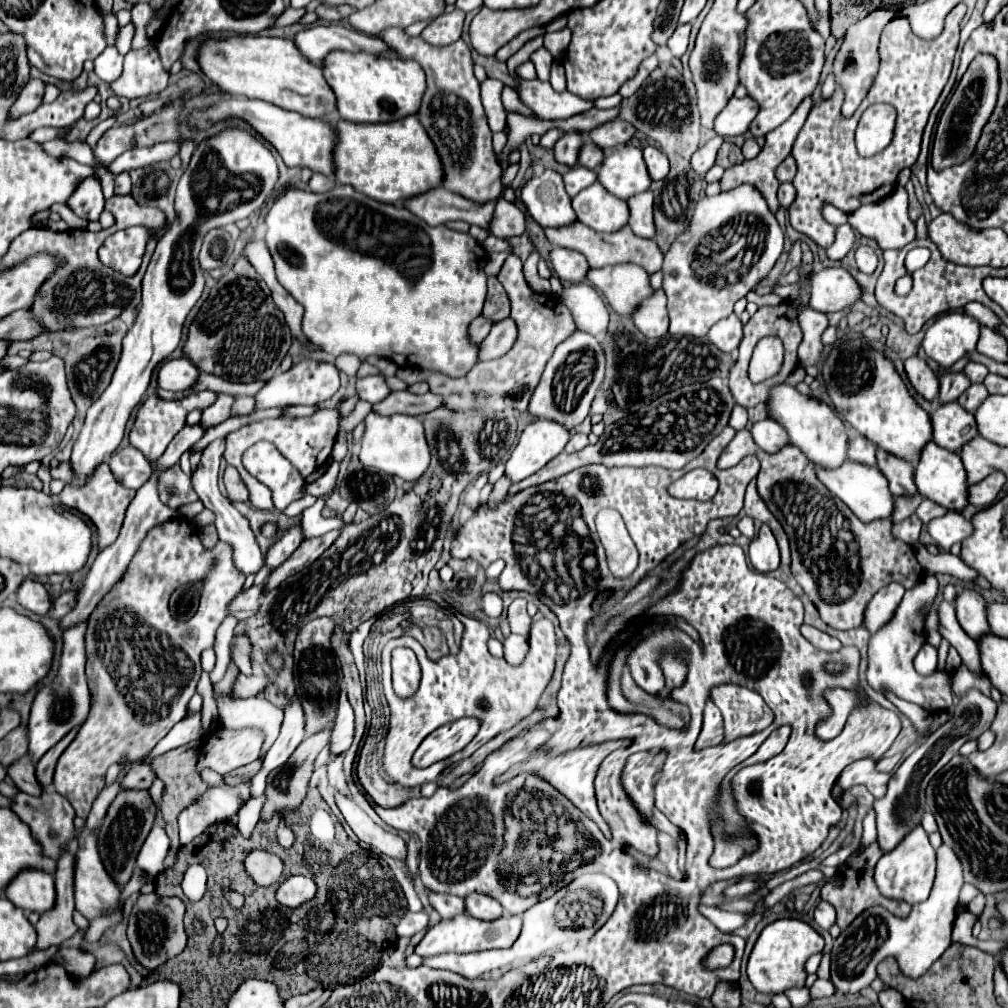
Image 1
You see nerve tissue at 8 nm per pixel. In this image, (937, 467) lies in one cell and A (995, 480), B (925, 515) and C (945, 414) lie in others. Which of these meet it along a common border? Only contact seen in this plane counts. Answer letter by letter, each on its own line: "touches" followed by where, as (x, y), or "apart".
A: touches (968, 493)
B: touches (936, 503)
C: touches (944, 447)

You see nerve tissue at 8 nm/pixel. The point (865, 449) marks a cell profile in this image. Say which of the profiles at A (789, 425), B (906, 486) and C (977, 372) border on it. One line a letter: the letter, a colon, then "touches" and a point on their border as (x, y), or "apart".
A: touches (847, 446)
B: touches (875, 456)
C: apart

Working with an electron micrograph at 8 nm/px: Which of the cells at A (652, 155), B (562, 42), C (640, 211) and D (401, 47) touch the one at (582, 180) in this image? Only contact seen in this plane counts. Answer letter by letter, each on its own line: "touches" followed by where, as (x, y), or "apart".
A: apart
B: apart
C: apart
D: apart

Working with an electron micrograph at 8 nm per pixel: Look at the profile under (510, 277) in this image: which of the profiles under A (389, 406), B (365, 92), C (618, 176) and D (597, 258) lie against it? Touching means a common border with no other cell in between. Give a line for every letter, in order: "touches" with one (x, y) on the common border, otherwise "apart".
A: touches (437, 395)
B: apart
C: apart
D: apart

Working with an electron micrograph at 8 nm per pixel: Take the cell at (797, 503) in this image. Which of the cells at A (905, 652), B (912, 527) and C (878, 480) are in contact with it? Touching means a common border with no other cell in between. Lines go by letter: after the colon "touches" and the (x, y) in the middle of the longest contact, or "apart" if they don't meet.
A: touches (918, 583)
B: touches (898, 537)
C: touches (845, 503)

